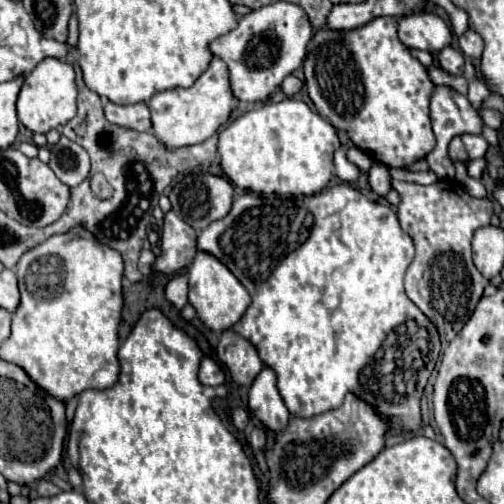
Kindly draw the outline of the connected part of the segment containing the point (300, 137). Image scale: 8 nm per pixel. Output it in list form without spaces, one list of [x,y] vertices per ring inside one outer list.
[[[287,98],[287,100],[277,102],[277,104],[261,104],[261,106],[253,108],[253,110],[249,110],[249,112],[245,112],[243,116],[235,118],[225,130],[219,132],[219,144],[217,144],[217,152],[219,152],[219,156],[221,156],[221,168],[223,168],[223,172],[227,174],[227,178],[229,178],[235,186],[239,186],[239,188],[243,188],[243,190],[253,190],[253,192],[267,196],[271,194],[309,196],[309,194],[321,192],[321,190],[329,184],[329,180],[331,180],[331,176],[333,176],[333,152],[335,152],[337,148],[339,148],[339,138],[337,138],[335,128],[331,126],[331,122],[325,120],[323,116],[319,116],[317,112],[313,112],[305,102],[299,102],[299,100],[293,100],[293,98]]]

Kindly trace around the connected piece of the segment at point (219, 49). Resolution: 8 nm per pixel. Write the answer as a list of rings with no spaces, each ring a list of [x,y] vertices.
[[[275,2],[243,16],[237,28],[209,44],[209,52],[227,64],[231,94],[239,102],[257,102],[267,100],[281,86],[283,78],[303,64],[311,36],[313,28],[301,6]]]

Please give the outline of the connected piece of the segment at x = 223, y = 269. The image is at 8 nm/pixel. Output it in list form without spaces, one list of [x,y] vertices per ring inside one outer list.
[[[197,252],[193,264],[187,268],[187,276],[189,276],[189,304],[195,308],[199,320],[217,334],[229,330],[251,304],[249,292],[243,288],[243,284],[229,272],[225,264],[221,264],[207,252]]]

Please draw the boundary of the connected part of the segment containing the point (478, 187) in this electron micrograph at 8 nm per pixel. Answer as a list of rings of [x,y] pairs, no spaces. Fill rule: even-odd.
[[[453,161],[456,169],[455,179],[459,185],[471,196],[483,198],[487,196],[487,190],[477,179],[471,178],[467,173],[467,165],[460,161]]]

